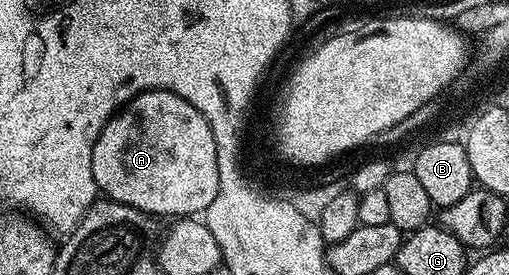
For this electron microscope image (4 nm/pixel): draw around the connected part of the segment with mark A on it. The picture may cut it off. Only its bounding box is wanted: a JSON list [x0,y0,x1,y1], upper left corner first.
[91,90,219,218]

